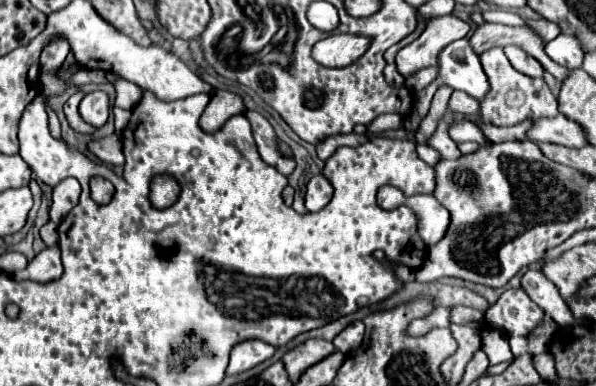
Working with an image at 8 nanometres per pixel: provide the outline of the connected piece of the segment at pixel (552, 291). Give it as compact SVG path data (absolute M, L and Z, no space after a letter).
M528 270L522 276L522 288L530 300L544 310L544 314L548 314L560 326L570 326L570 308L566 302L562 302L558 288L540 270Z

